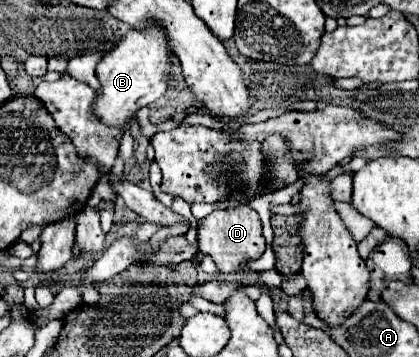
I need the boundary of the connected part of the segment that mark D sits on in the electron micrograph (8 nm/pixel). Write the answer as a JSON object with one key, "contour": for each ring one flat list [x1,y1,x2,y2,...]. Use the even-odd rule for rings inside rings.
{"contour":[[242,202,232,208,224,208,224,210,214,210,212,214,200,220,198,246,202,254,212,256,218,270,222,272,236,270,242,262,256,260,264,252,264,236,262,236,262,224,260,224,258,212,252,210,248,202]]}

